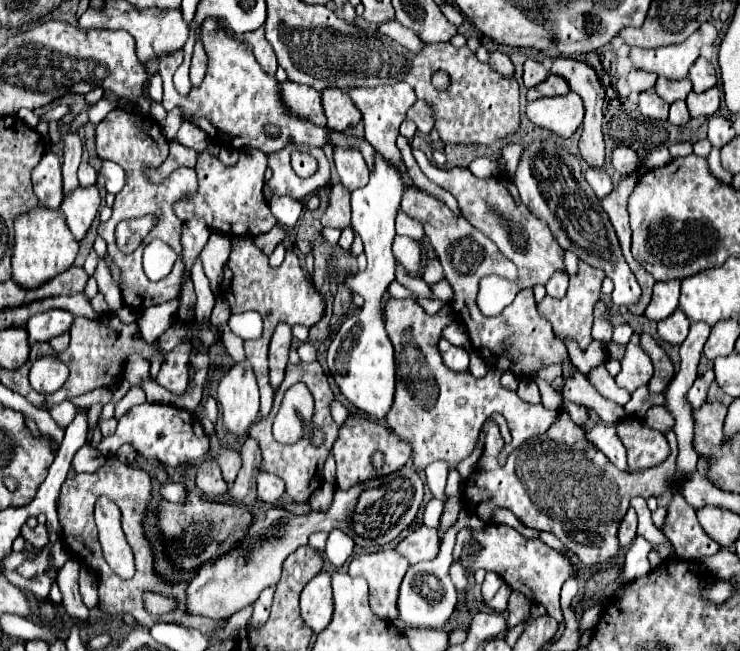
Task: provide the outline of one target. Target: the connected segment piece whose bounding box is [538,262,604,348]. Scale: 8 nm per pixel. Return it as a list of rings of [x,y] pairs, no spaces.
[[[580,262],[580,270],[574,278],[570,278],[570,286],[568,286],[568,294],[562,300],[554,300],[550,296],[546,296],[540,304],[538,304],[538,312],[552,322],[554,326],[554,334],[564,340],[576,340],[580,344],[580,348],[586,348],[592,342],[590,330],[592,330],[592,308],[594,304],[600,300],[600,286],[604,280],[604,272],[598,268],[592,268],[584,262]]]

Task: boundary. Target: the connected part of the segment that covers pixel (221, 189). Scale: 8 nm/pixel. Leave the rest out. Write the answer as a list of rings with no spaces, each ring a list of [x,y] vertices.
[[[248,148],[240,150],[240,160],[232,168],[224,166],[218,160],[218,156],[212,156],[210,152],[204,150],[202,154],[198,154],[198,164],[196,164],[198,190],[196,194],[192,194],[192,198],[182,198],[174,206],[174,212],[182,222],[200,216],[212,230],[218,230],[228,236],[264,234],[276,224],[276,218],[268,208],[268,200],[262,194],[264,172],[266,172],[266,154],[260,150],[248,150]]]

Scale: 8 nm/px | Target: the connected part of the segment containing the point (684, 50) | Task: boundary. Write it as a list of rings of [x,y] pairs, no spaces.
[[[706,22],[682,44],[652,50],[632,48],[630,58],[636,68],[656,72],[658,76],[664,76],[668,80],[682,80],[688,76],[690,66],[700,56],[700,44],[714,44],[716,36],[716,28],[710,22]]]

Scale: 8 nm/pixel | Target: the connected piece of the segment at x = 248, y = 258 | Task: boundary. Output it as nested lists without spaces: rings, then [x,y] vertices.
[[[232,238],[232,254],[230,254],[230,260],[226,264],[226,270],[232,276],[230,290],[236,298],[236,302],[232,306],[232,312],[240,314],[240,312],[254,310],[264,320],[262,336],[256,338],[256,340],[244,342],[244,352],[246,352],[246,358],[254,366],[258,386],[260,386],[260,416],[266,418],[270,408],[272,408],[272,398],[274,398],[274,390],[268,382],[268,342],[270,342],[270,336],[272,336],[274,328],[280,322],[286,322],[288,326],[300,324],[300,326],[312,328],[324,316],[326,300],[314,288],[312,278],[302,272],[298,252],[292,246],[286,248],[286,258],[284,258],[282,266],[280,268],[270,268],[268,266],[268,257],[252,244],[252,238]]]

